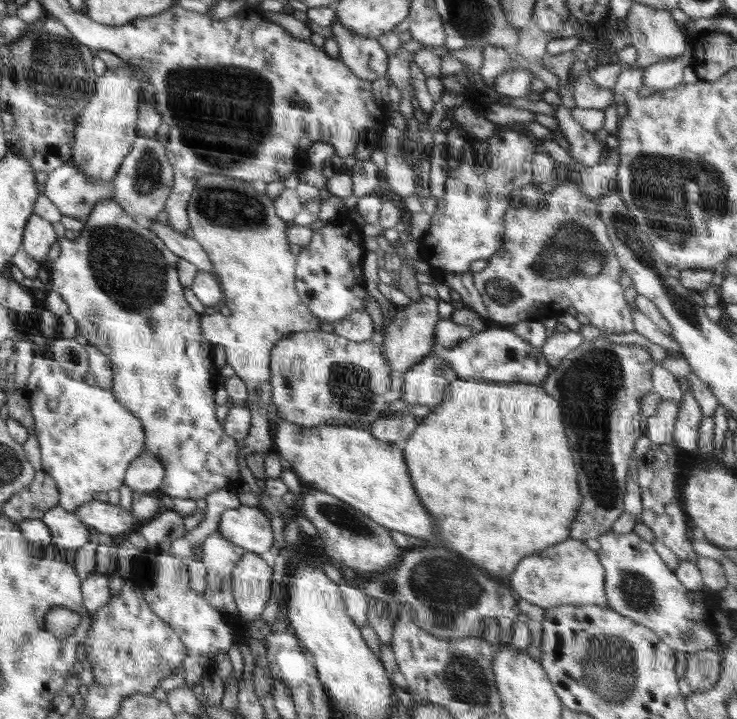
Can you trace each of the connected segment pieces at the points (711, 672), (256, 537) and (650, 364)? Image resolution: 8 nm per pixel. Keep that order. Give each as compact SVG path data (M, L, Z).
M699 650L686 655L685 679L690 690L704 692L715 687L721 675L721 659L711 650Z
M241 505L224 511L217 530L232 544L262 555L271 548L274 540L270 520L264 517L262 509L260 505L258 508Z
M598 338L584 342L576 350L564 356L560 366L554 369L544 379L542 388L546 394L558 402L561 420L570 450L574 456L579 491L582 502L577 515L571 524L570 538L577 541L597 539L611 530L623 513L623 500L627 491L626 474L629 460L633 453L635 442L643 433L643 423L640 420L640 403L652 387L652 368L658 364L652 356L638 344L613 344L608 339Z

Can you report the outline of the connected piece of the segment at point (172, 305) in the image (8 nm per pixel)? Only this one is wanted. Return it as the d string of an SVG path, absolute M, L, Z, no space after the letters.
M112 199L101 200L84 221L84 228L76 239L69 240L65 236L57 237L57 242L60 245L60 254L56 260L49 263L51 290L57 292L66 302L68 307L67 313L76 319L78 325L77 334L84 336L90 346L96 347L96 349L110 359L113 369L112 375L114 375L112 380L114 386L111 389L113 396L118 401L118 404L122 404L128 412L132 412L140 420L140 423L143 424L146 451L159 458L164 465L164 479L162 479L162 485L159 487L160 490L171 497L191 498L195 501L198 498L208 496L214 490L230 489L236 491L237 488L244 484L241 481L238 463L236 463L236 454L241 445L235 438L225 433L216 417L214 396L217 383L219 382L219 370L213 362L214 355L212 353L214 346L202 336L200 324L202 315L196 313L186 299L184 299L184 288L178 280L178 261L181 258L170 252L162 240L144 222L132 218Z

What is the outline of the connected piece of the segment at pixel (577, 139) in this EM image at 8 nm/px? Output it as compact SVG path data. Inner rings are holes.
M561 104L555 109L555 118L570 145L570 156L580 166L592 166L601 160L604 142L596 140L596 131L586 130L573 116L571 109Z

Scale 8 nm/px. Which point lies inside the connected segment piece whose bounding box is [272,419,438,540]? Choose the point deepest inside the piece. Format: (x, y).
(347, 462)

